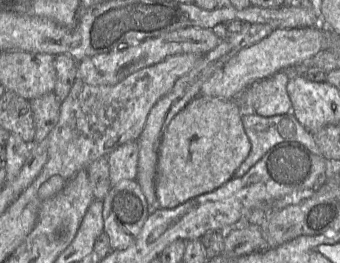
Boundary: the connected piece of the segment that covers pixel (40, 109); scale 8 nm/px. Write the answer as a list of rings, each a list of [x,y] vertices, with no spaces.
[[[54,92],[30,100],[35,124],[33,143],[43,141],[56,126],[60,117],[61,103]]]

